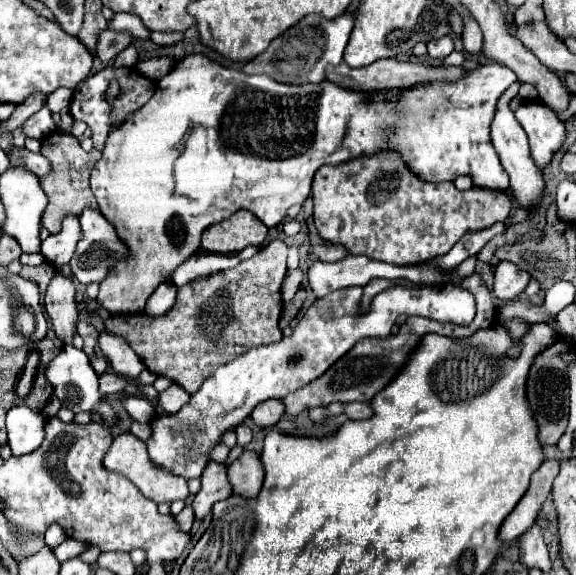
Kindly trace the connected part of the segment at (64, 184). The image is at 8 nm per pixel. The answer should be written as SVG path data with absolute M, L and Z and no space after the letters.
M50 133L44 141L42 141L42 149L40 153L50 161L52 169L50 169L50 175L46 177L40 177L40 187L42 191L46 193L48 197L48 205L42 213L42 227L46 227L50 233L58 233L60 231L60 225L62 225L62 219L66 213L74 211L76 215L82 213L82 207L86 205L92 205L96 207L96 199L92 195L92 189L90 189L90 171L94 169L94 163L98 161L98 157L102 155L98 149L92 149L90 153L84 151L80 147L80 141L74 137L74 135L68 135L68 133Z

